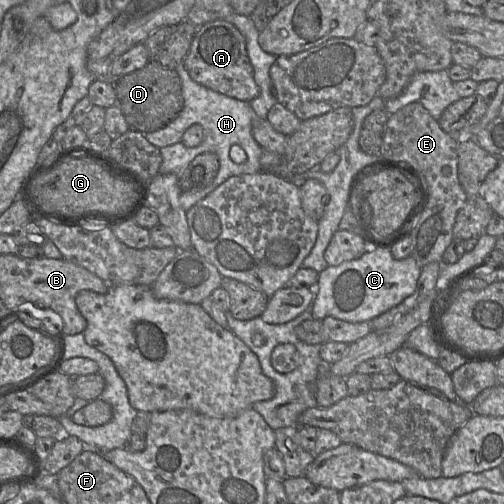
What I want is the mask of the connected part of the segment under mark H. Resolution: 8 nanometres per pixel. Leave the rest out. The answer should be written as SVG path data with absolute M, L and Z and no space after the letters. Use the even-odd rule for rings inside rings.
M181 62L175 69L181 78L183 108L178 116L164 128L156 132L143 134L151 144L158 148L162 148L181 142L183 133L191 125L200 124L203 127L204 138L208 137L210 142L210 150L206 152L213 152L217 155L219 170L212 182L204 188L182 191L180 193L179 201L182 209L186 212L228 178L241 174L254 174L265 171L260 162L264 149L255 140L252 134L253 119L260 117L257 116L251 107L250 101L240 101L228 97L197 83L190 77L183 62ZM236 145L242 148L246 154L244 162L236 163L231 158L231 149Z

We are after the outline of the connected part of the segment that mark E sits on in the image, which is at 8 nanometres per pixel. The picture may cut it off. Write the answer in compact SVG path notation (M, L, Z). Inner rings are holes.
M412 102L389 114L385 125L381 157L403 160L420 174L428 191L428 203L417 219L410 236L411 256L423 267L441 262L443 254L454 239L453 227L458 211L468 197L458 178L458 142L444 132L439 123L417 102Z

